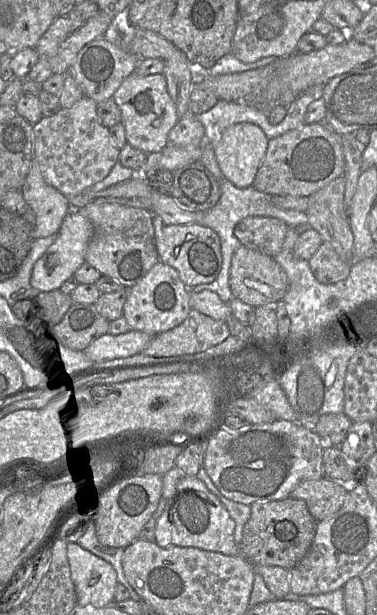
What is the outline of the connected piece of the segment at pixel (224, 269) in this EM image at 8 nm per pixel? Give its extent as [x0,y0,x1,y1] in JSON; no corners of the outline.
[188,177,309,304]

